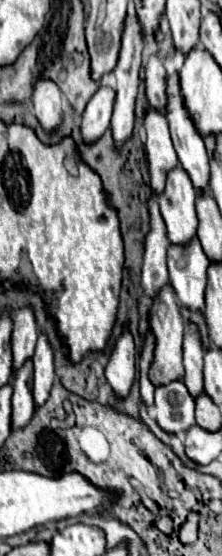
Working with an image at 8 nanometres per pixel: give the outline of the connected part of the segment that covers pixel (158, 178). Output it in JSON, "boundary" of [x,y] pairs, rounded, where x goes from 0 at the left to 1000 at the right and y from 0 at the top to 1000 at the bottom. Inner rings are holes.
{"boundary":[[[676,196],[658,203],[649,228],[667,239],[658,275],[667,275],[667,297],[676,297],[676,318],[685,318],[676,333],[694,351],[730,351],[730,336],[748,336],[748,315],[784,300],[802,300],[802,282],[766,250],[766,236],[739,207]]]}

